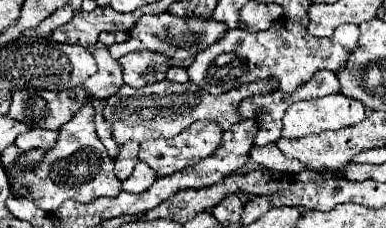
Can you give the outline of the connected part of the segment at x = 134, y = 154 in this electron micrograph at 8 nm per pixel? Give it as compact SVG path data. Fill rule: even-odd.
M130 141L130 143L126 143L126 145L122 145L122 149L120 149L120 153L118 153L118 157L116 157L116 177L120 179L120 181L126 181L130 175L132 175L132 171L134 171L134 165L138 163L138 143L136 141Z

